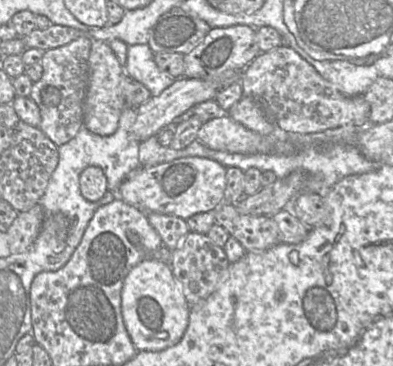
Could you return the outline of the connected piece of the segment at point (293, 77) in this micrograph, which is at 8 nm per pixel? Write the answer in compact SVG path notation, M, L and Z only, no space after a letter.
M282 44L261 52L242 72L243 95L255 99L281 134L309 134L344 126L369 125L370 107L363 95L348 97L325 80L294 49Z

